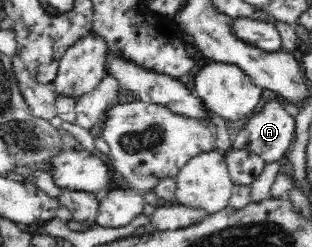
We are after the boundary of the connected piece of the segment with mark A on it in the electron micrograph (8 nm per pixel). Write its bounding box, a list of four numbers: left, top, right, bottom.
[231,95,295,164]

